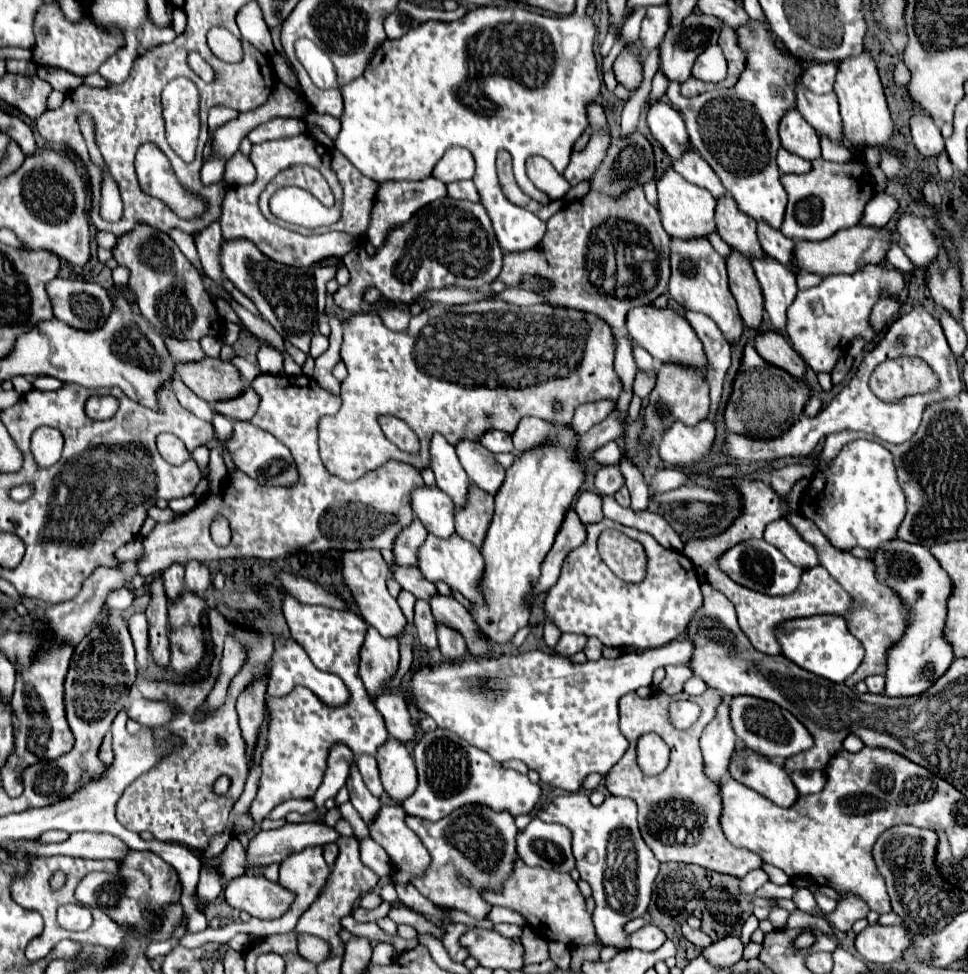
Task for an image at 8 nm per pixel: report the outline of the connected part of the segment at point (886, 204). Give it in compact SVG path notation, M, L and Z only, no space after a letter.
M880 192L876 194L866 210L864 210L864 216L862 216L862 222L860 224L870 224L870 226L886 226L894 214L898 212L898 200L894 200L890 194L886 192Z

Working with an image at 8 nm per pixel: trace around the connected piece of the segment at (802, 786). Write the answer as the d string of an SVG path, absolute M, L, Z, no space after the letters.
M816 770L816 774L790 774L790 778L802 796L816 794L826 784L826 776L822 770Z

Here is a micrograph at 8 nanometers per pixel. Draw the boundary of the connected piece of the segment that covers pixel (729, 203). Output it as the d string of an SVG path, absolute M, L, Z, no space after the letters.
M726 196L718 200L716 206L716 226L720 238L734 250L738 250L744 258L764 258L764 250L756 236L756 222L742 214L736 202Z

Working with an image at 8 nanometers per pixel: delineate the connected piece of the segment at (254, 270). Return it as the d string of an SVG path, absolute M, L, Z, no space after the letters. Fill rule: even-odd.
M232 240L222 242L222 270L226 278L244 294L248 296L256 308L260 310L262 318L268 320L274 330L290 344L300 348L308 354L310 350L310 338L314 332L318 332L318 318L324 314L324 296L326 296L326 282L336 276L336 282L340 286L346 286L350 280L348 270L342 266L338 270L338 264L334 266L310 266L310 268L294 268L284 266L268 256L264 256L252 242L248 240ZM338 270L338 274L336 274Z

